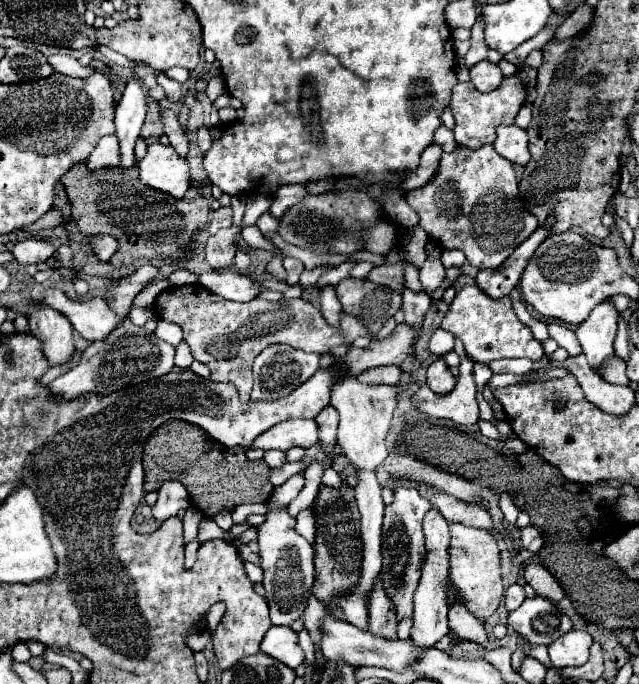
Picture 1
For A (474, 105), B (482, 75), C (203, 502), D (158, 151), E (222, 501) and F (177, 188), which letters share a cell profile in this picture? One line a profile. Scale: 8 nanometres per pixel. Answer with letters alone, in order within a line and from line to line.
A
B
C E
D F

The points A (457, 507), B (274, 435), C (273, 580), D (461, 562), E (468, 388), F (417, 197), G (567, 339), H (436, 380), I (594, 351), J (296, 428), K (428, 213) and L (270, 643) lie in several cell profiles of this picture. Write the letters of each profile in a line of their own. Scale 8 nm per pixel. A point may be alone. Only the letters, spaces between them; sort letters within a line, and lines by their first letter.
A
B J
C
D
E
F K
G
H
I
L

